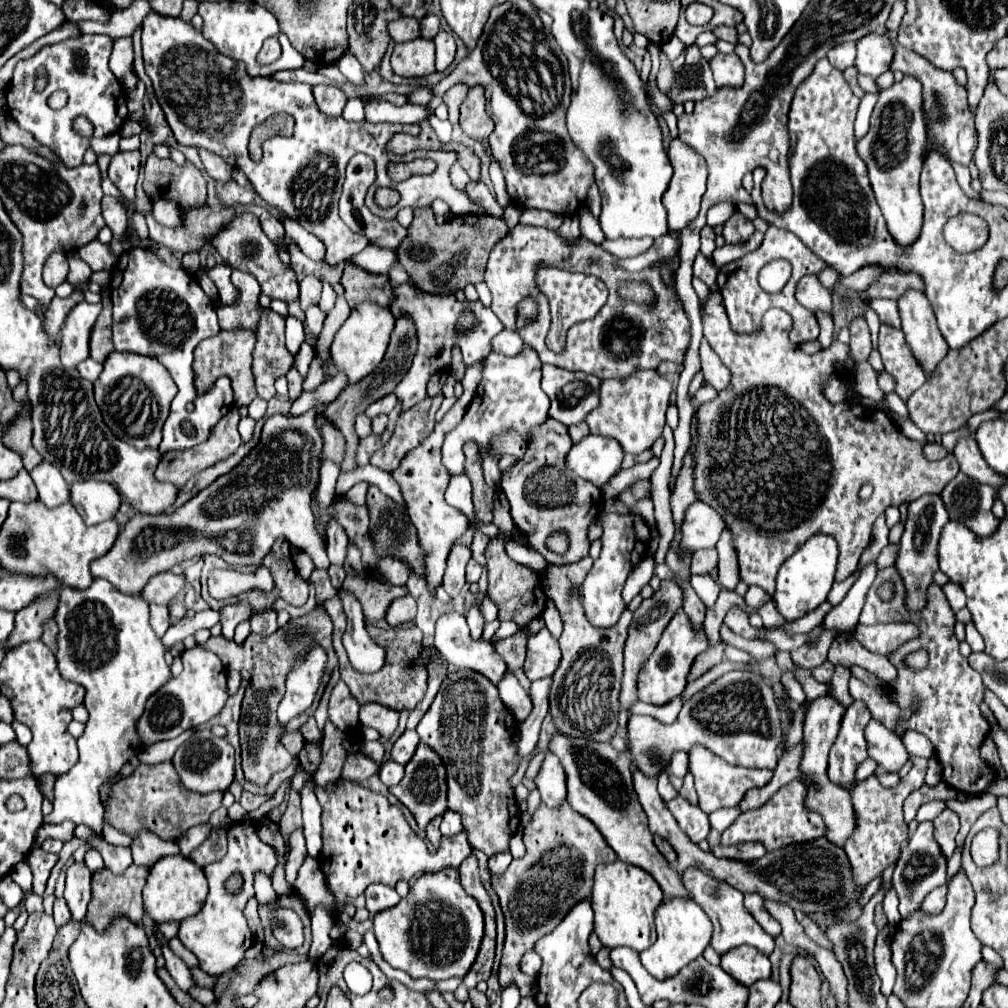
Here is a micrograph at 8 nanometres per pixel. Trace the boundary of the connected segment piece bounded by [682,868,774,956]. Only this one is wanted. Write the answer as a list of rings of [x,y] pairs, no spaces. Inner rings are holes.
[[[688,868],[684,874],[682,874],[682,884],[684,888],[688,890],[688,894],[702,906],[702,910],[708,914],[708,918],[712,920],[714,924],[714,934],[712,934],[712,946],[718,954],[724,954],[736,946],[742,946],[742,944],[750,944],[754,948],[758,948],[760,952],[764,952],[766,956],[772,954],[774,950],[774,938],[764,932],[764,928],[752,918],[752,914],[744,908],[742,904],[742,892],[738,892],[736,888],[730,888],[728,884],[724,882],[718,882],[710,876],[704,876],[704,872],[696,870],[696,868]]]

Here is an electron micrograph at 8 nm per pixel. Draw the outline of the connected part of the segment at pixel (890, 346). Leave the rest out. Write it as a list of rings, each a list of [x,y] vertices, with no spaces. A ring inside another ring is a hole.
[[[882,324],[878,334],[878,351],[881,355],[884,368],[896,380],[894,392],[906,402],[926,380],[924,372],[914,360],[910,348],[904,342],[904,334],[898,328],[890,328]],[[882,335],[882,349],[880,337]]]

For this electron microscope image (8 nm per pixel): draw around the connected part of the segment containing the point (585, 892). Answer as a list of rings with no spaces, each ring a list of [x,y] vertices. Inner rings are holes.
[[[568,802],[556,810],[540,804],[526,824],[524,846],[526,854],[512,860],[502,878],[492,876],[492,888],[500,898],[506,918],[506,942],[498,978],[502,990],[514,984],[522,996],[536,996],[534,982],[520,972],[520,958],[532,950],[538,938],[550,934],[578,900],[592,894],[596,866],[614,862],[616,854],[600,836],[598,828],[588,818],[574,812]]]

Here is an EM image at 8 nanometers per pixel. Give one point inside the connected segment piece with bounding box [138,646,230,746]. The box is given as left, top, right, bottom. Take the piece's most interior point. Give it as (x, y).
(199, 693)

